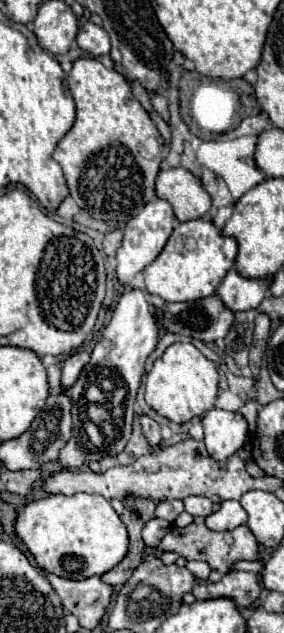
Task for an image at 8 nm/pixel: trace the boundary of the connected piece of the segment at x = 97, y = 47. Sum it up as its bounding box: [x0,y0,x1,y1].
[77,21,109,57]

